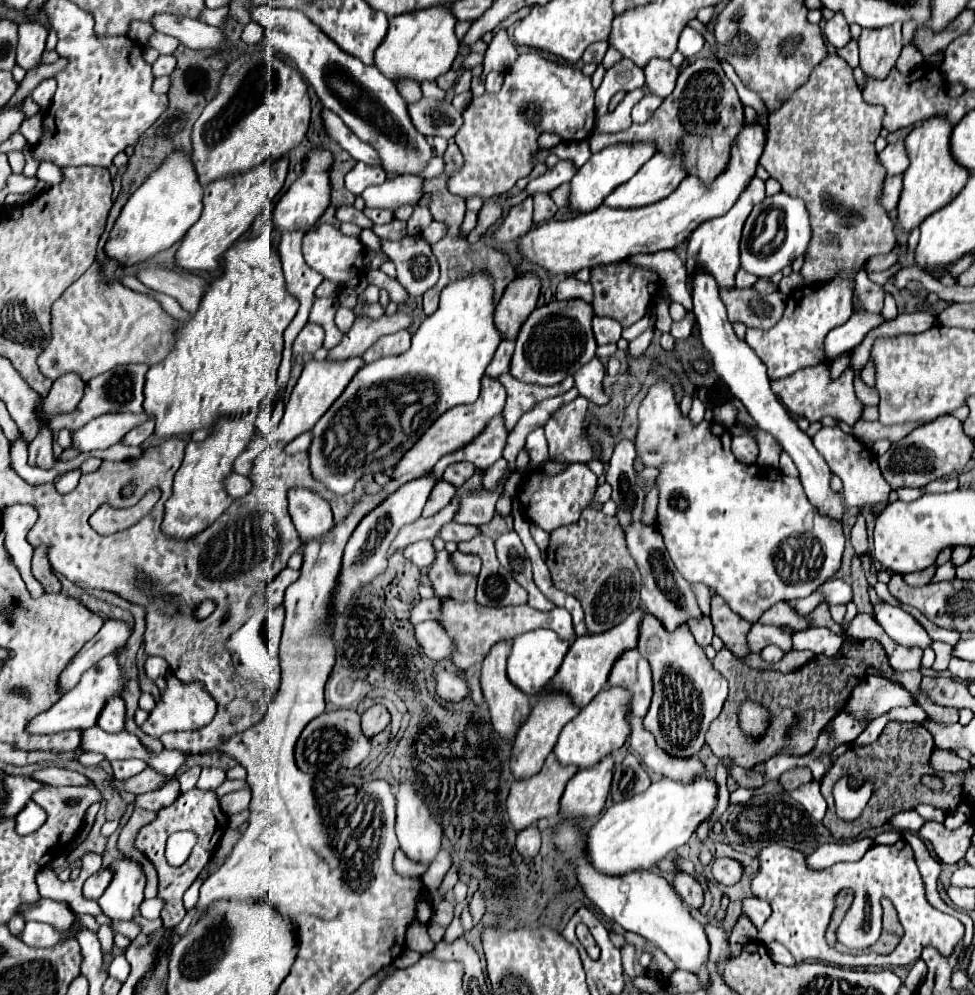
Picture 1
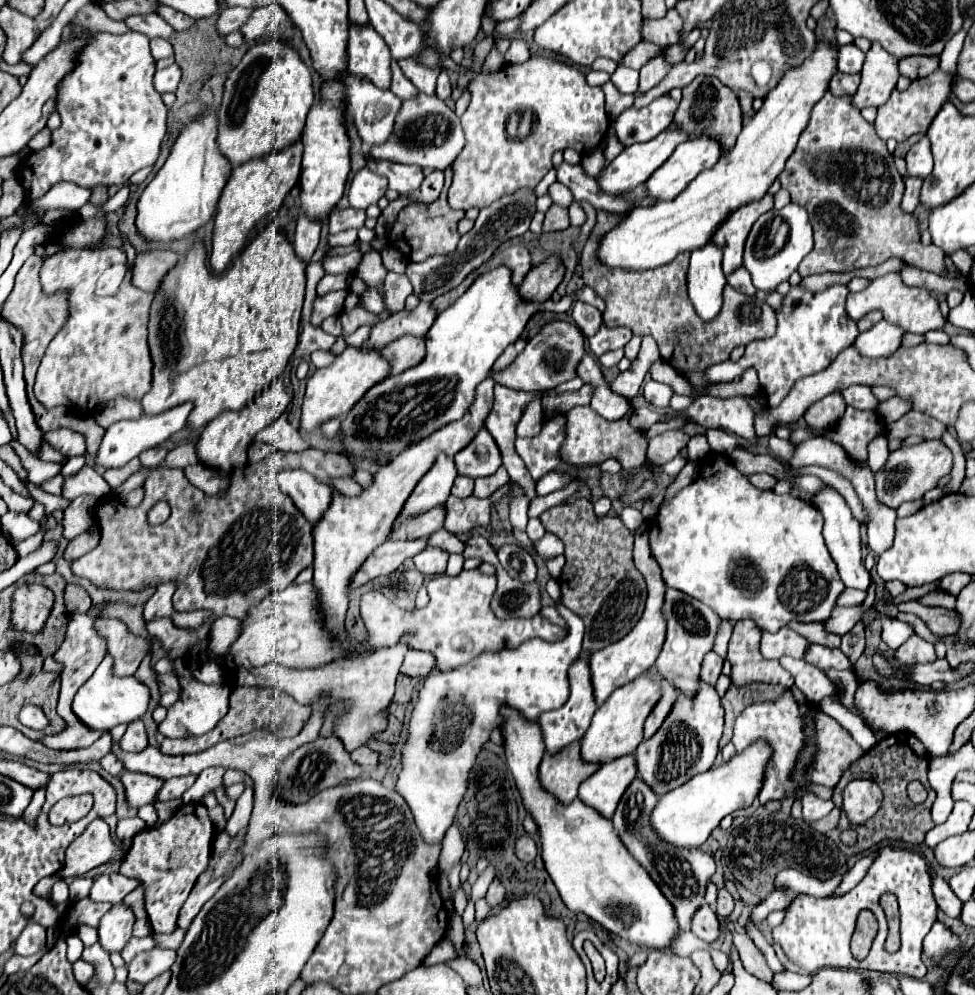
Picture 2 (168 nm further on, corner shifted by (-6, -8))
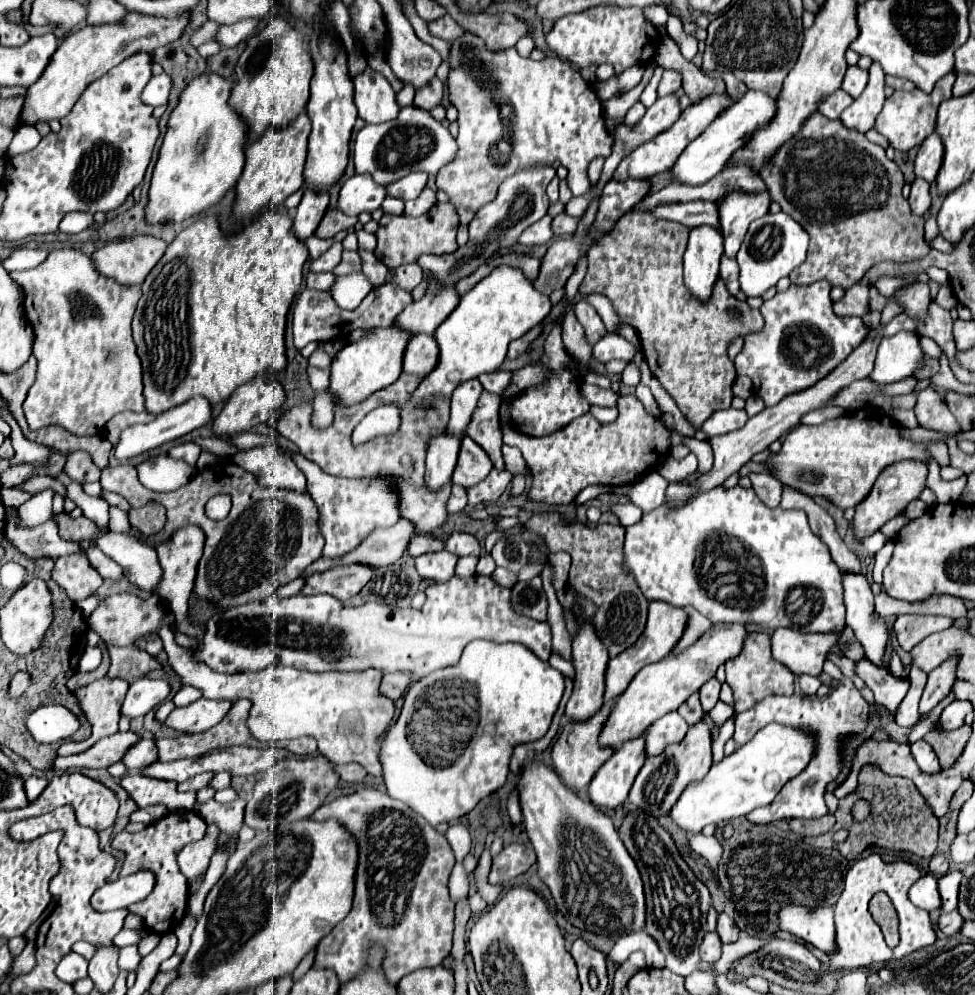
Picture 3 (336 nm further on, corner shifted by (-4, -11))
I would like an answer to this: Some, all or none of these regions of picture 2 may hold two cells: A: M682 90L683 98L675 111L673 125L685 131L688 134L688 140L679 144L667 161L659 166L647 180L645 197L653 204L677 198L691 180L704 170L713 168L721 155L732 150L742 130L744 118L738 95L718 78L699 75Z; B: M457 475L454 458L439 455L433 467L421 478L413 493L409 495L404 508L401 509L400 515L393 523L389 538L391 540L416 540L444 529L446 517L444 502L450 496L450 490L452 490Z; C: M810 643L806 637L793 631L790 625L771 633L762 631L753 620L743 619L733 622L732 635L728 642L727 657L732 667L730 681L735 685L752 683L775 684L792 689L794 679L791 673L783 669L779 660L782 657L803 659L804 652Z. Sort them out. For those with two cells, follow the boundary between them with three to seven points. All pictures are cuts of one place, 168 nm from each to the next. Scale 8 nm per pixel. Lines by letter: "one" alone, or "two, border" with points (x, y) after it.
A: two, border (688, 139), (701, 135), (712, 137), (720, 145), (722, 154)
B: two, border (443, 504), (434, 505), (416, 516), (409, 516), (396, 530), (392, 531)
C: two, border (762, 631), (759, 640), (760, 652), (768, 659), (776, 659), (778, 661)

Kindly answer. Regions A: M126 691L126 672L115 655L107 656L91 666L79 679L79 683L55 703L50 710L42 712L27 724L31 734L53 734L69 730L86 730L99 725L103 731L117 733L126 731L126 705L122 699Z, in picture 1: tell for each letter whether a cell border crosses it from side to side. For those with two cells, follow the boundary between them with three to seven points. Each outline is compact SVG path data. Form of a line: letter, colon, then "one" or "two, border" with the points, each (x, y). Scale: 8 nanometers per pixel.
A: two, border (121, 697), (115, 696), (105, 705), (97, 718), (97, 724)

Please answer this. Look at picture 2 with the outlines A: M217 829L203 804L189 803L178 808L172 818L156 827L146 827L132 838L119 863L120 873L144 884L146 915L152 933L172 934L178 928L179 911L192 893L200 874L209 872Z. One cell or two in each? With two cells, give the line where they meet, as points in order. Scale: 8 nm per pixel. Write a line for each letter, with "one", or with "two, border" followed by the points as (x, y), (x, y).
A: one

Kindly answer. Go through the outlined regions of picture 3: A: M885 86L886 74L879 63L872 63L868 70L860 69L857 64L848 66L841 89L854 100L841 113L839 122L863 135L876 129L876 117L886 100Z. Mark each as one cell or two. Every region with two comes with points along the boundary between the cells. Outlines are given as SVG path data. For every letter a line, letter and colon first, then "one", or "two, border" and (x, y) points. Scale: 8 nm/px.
A: two, border (868, 70), (868, 79), (865, 87), (859, 96), (854, 99)

